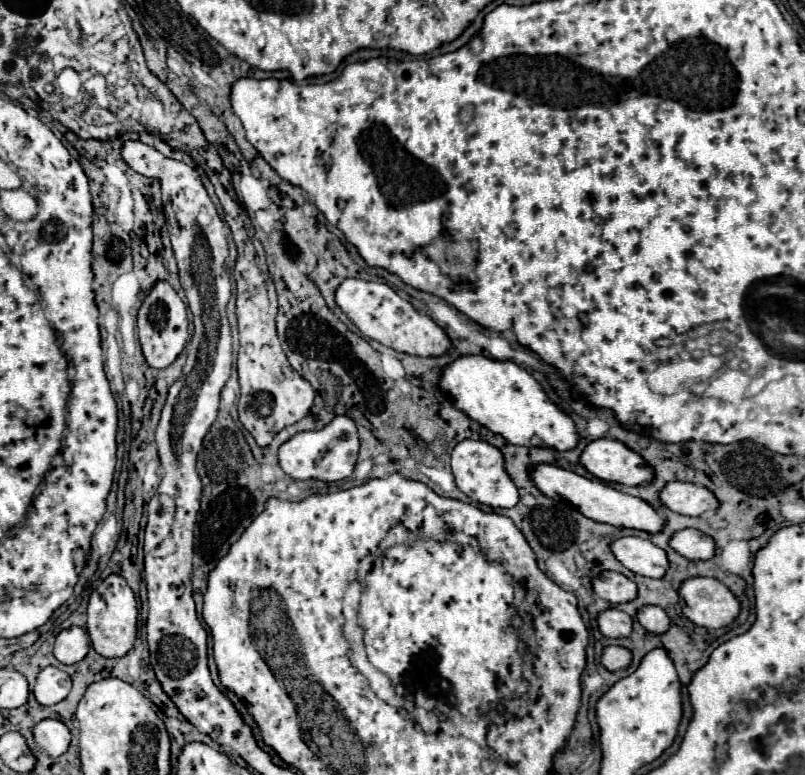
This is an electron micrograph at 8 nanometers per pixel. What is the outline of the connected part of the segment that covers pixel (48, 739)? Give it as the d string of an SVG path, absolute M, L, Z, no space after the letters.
M42 720L34 726L36 744L50 756L62 756L70 746L70 730L62 720Z

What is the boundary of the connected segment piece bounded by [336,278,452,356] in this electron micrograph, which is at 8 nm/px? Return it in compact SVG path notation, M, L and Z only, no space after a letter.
M346 278L336 290L336 302L364 336L398 352L414 356L442 356L452 348L452 342L444 328L440 328L430 316L420 314L408 300L400 298L388 284Z

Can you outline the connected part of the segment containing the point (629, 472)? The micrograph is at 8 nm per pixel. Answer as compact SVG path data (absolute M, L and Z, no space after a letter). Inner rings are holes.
M612 438L590 442L582 452L580 462L604 482L640 486L654 480L654 468L638 452Z

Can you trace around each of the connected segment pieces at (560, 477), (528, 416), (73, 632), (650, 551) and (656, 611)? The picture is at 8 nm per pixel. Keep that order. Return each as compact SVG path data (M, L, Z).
M538 464L532 472L530 472L534 484L538 486L538 490L546 496L550 496L552 500L568 500L572 502L584 516L596 520L596 522L604 522L604 524L612 524L612 526L620 526L620 528L632 528L632 530L644 530L650 534L658 534L664 528L664 518L642 498L618 492L614 488L610 488L608 484L600 482L600 480L588 480L584 476L578 476L570 470L552 466L552 464Z
M462 356L442 370L440 388L446 392L458 410L490 432L504 436L518 446L546 446L554 450L572 450L578 444L574 420L546 396L534 376L514 362L498 362L486 356Z
M72 626L72 628L62 630L56 636L54 656L64 664L76 664L88 654L88 648L90 648L90 640L88 640L86 630Z
M636 536L616 540L612 544L612 552L628 570L646 578L662 578L670 564L662 548Z
M646 606L638 610L638 622L652 634L664 634L670 628L668 614L658 606Z

